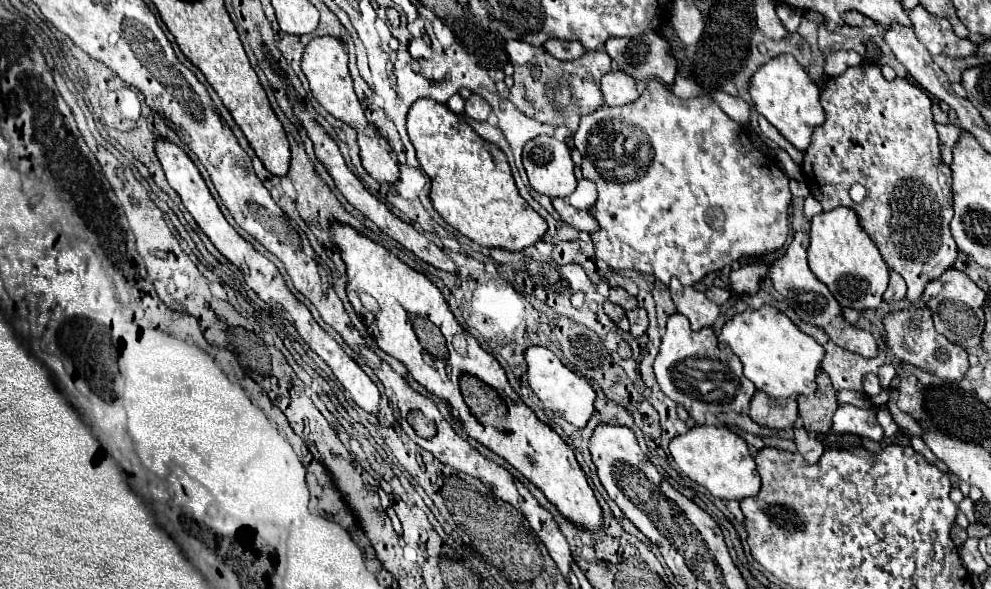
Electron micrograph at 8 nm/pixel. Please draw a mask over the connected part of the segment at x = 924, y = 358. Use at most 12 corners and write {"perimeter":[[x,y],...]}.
{"perimeter":[[929,307],[887,311],[885,347],[947,381],[967,351],[935,331]]}

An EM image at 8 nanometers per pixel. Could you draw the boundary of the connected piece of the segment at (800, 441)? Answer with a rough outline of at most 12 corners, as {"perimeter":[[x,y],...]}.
{"perimeter":[[795,427],[795,445],[807,463],[817,463],[823,445]]}

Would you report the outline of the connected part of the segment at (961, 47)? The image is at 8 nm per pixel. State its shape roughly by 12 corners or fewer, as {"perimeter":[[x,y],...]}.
{"perimeter":[[911,9],[917,39],[933,57],[969,57],[975,45],[947,19]]}

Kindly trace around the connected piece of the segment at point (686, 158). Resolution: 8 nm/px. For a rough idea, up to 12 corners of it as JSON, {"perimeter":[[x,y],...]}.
{"perimeter":[[649,81],[573,135],[595,255],[695,285],[789,235],[789,177]]}

